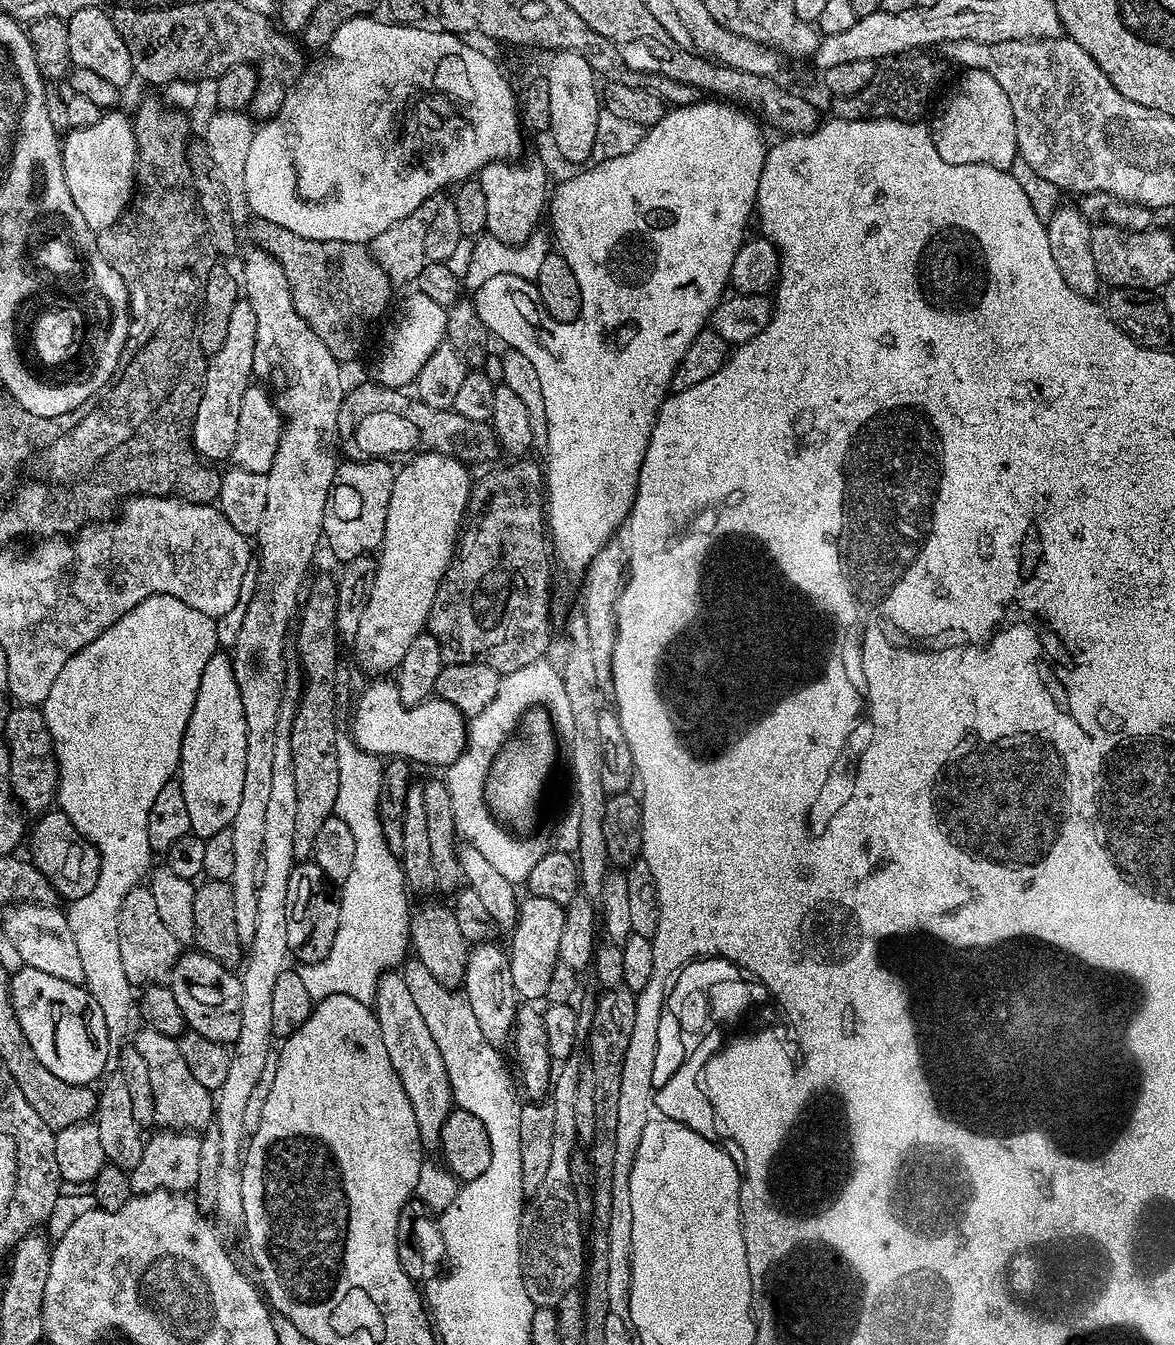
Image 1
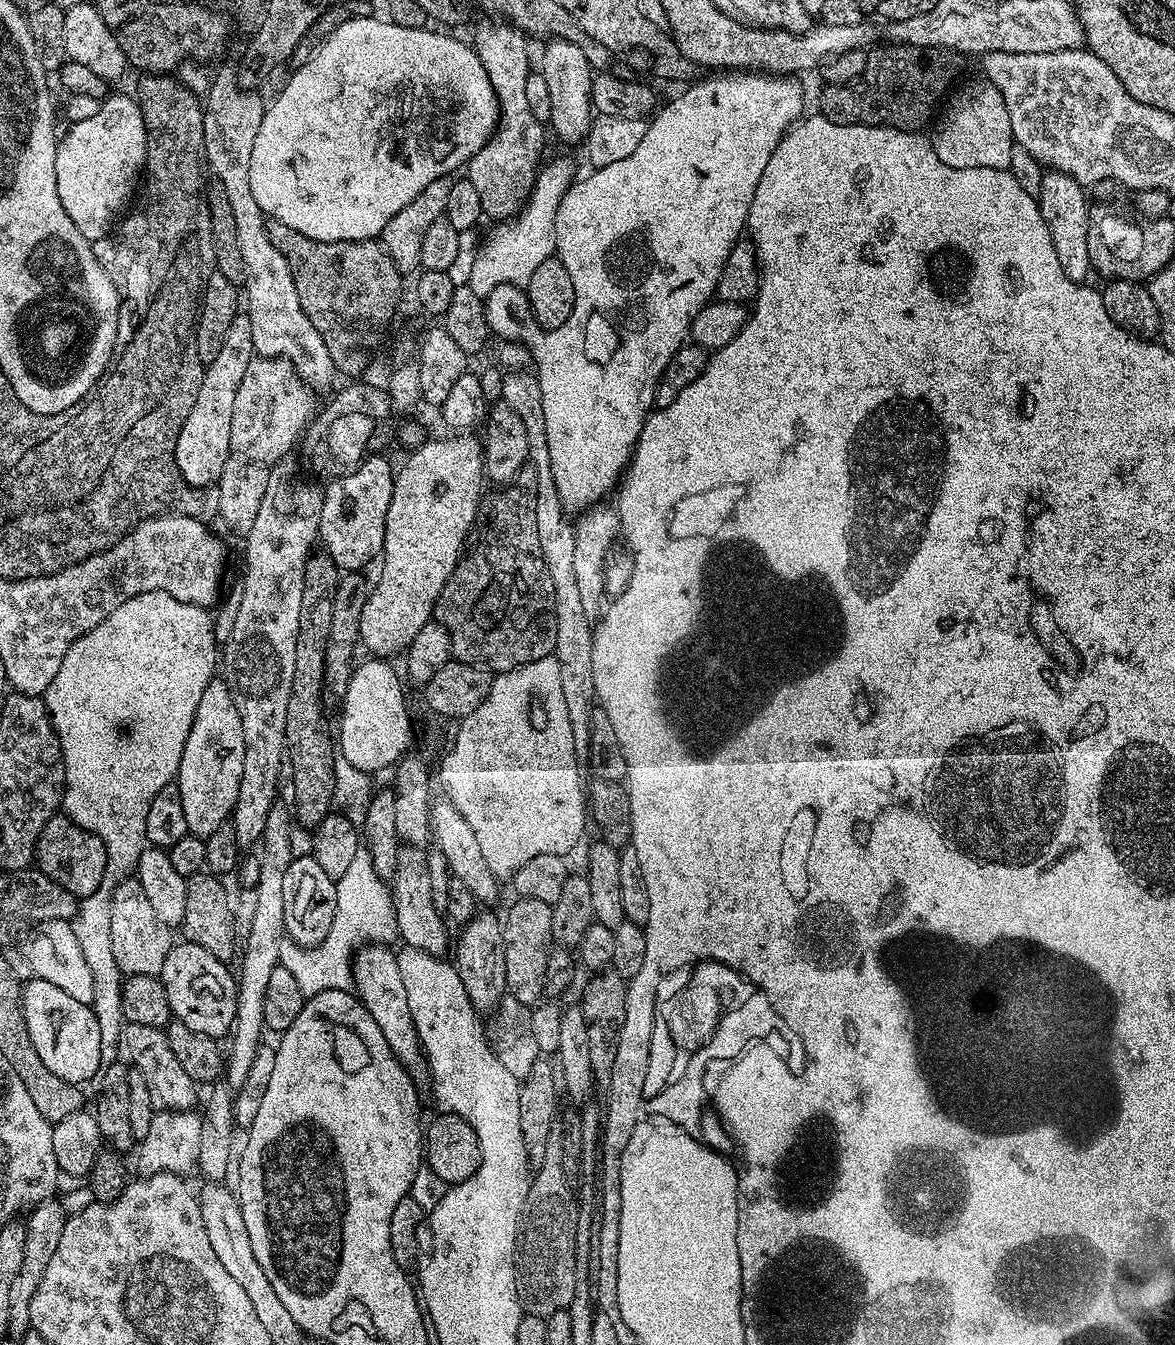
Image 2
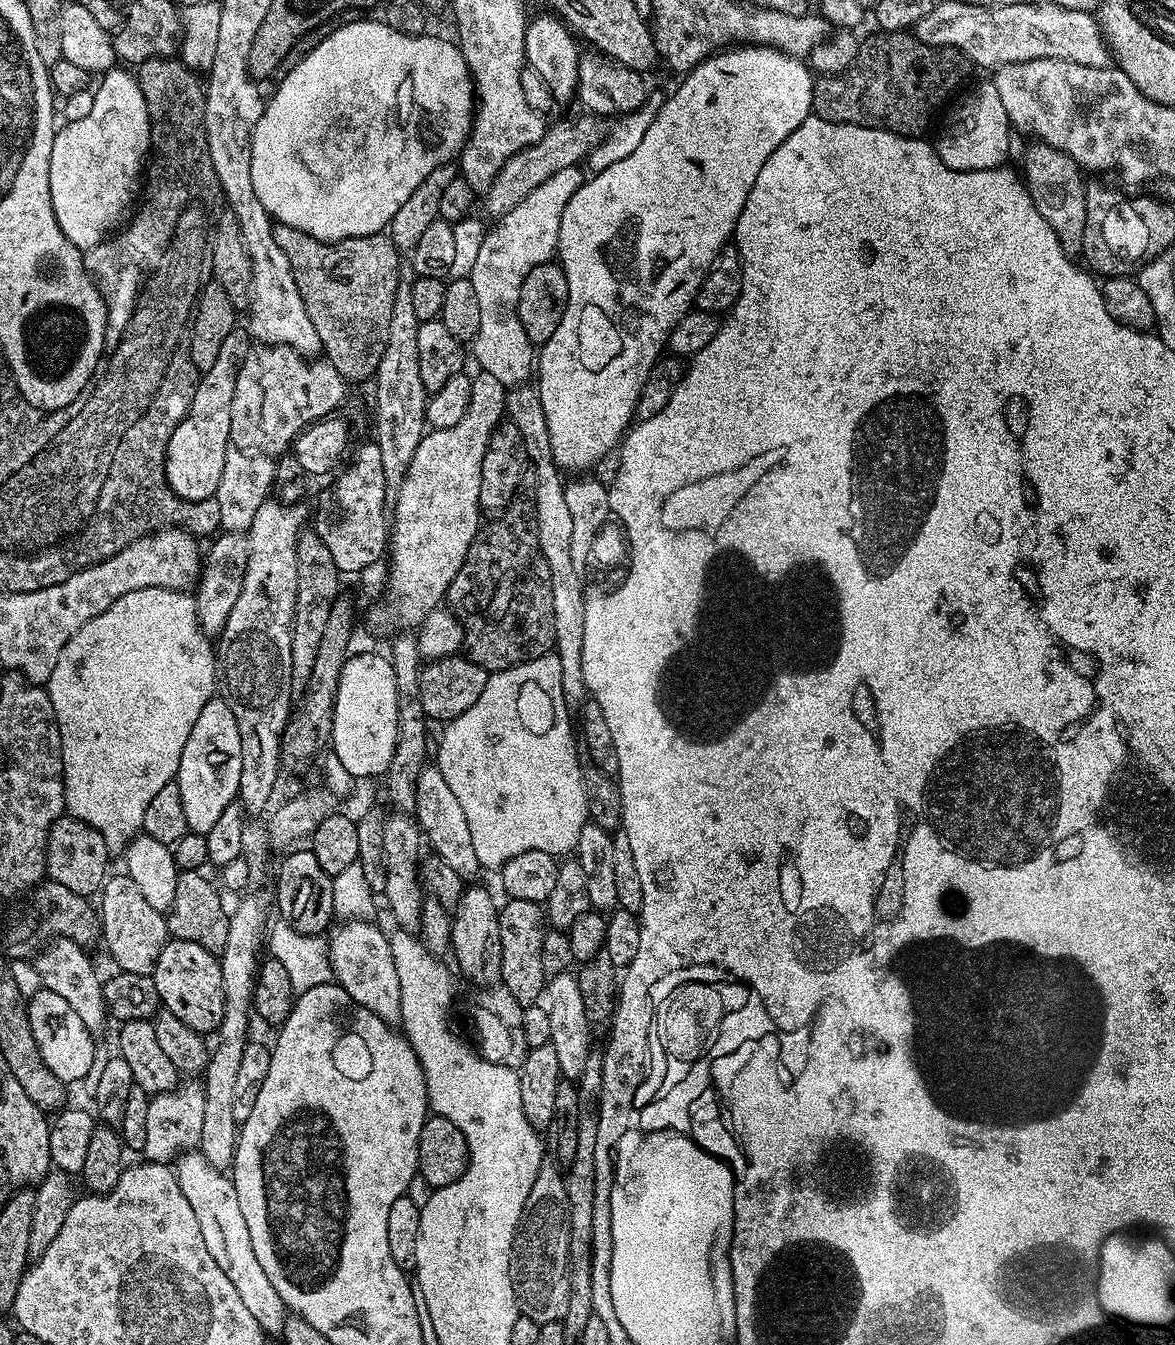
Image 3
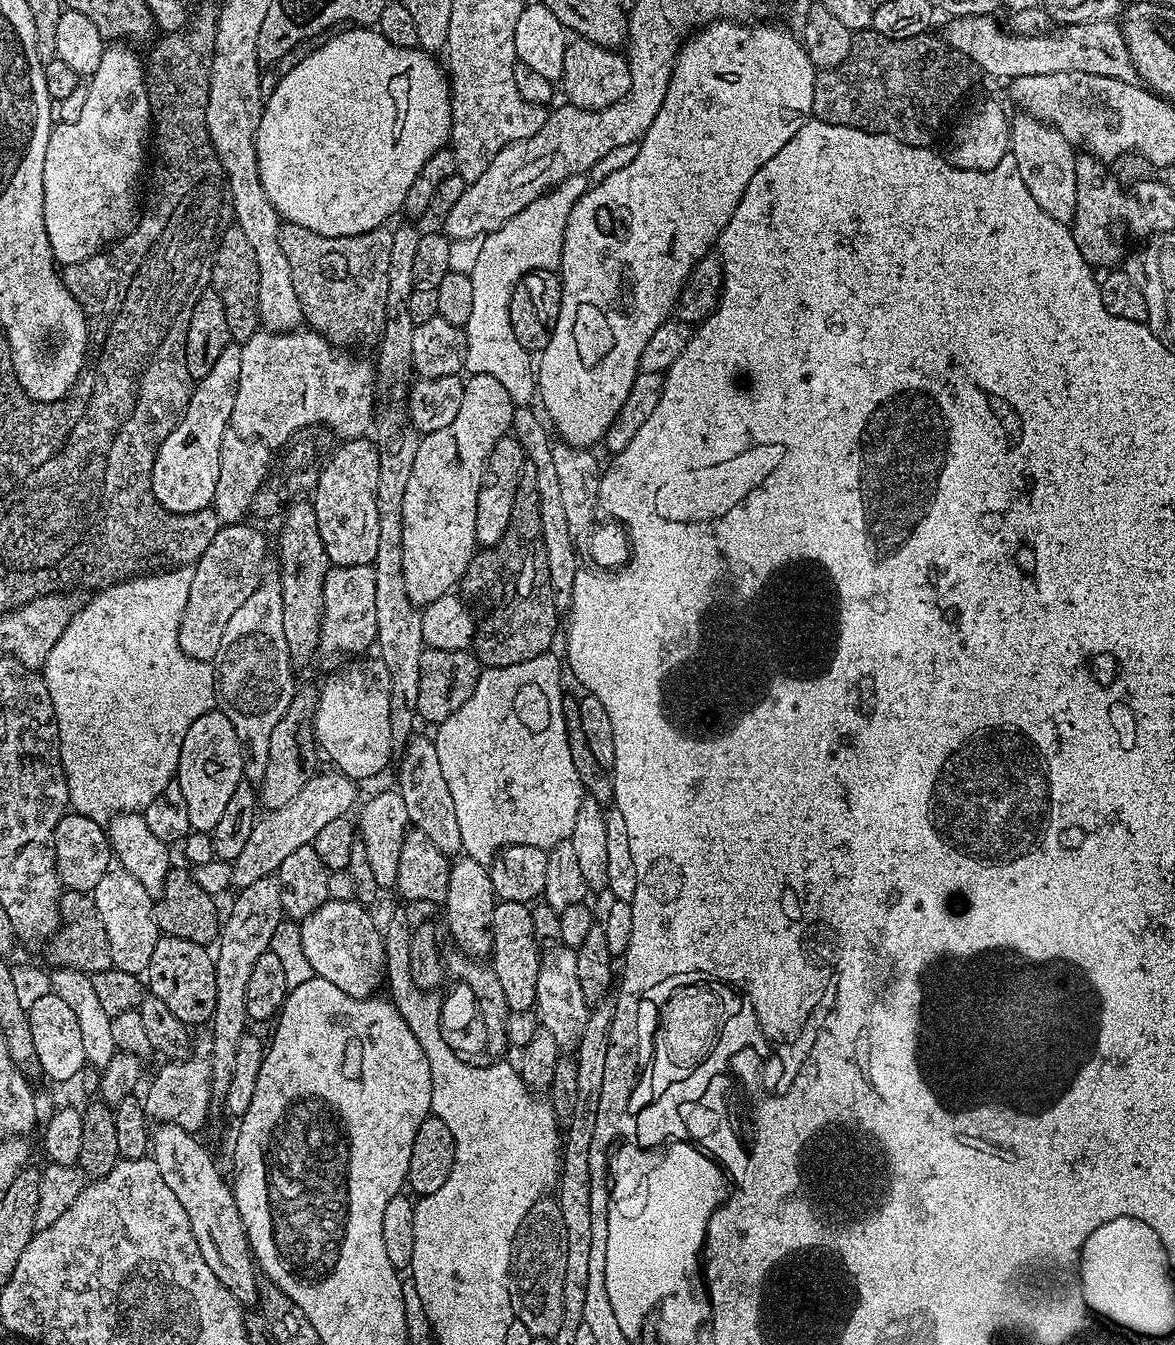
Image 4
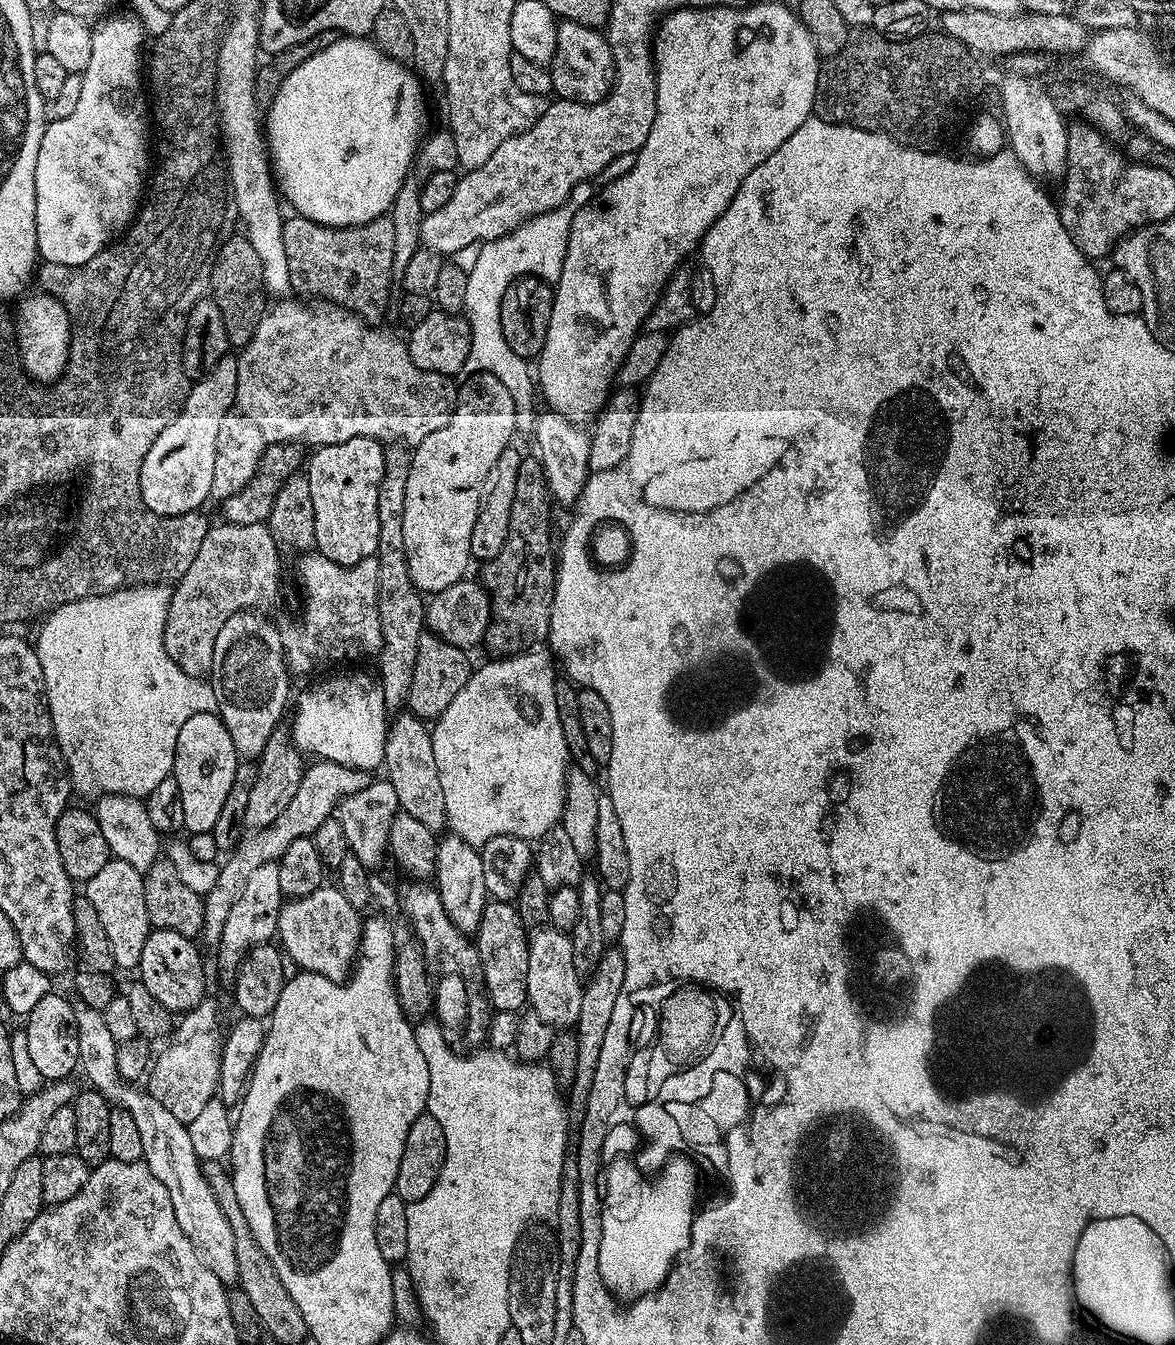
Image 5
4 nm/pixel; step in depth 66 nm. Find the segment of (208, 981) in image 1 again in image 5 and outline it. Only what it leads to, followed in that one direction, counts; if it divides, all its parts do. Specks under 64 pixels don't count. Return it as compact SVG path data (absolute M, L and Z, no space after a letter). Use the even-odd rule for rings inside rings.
M153 928L152 933L146 938L146 947L142 950L138 969L139 983L144 984L146 990L150 990L150 994L154 994L154 998L158 998L158 1002L162 1002L162 1006L166 1006L173 1014L190 1011L194 1006L198 1006L206 996L206 992L204 992L204 960L200 957L199 950L196 949L196 943L197 941L193 937L183 936L174 930Z

